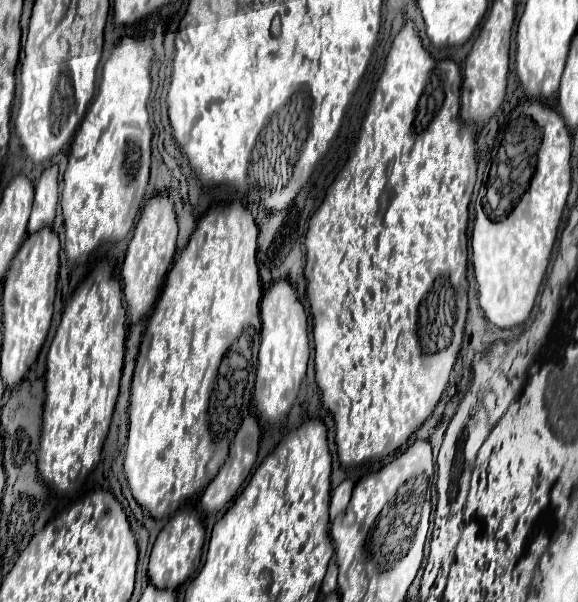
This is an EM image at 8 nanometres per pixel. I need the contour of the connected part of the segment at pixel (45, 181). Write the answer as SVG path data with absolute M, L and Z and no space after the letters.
M52 164L40 176L34 186L34 206L28 222L28 232L36 232L44 226L52 226L58 204L58 166Z

